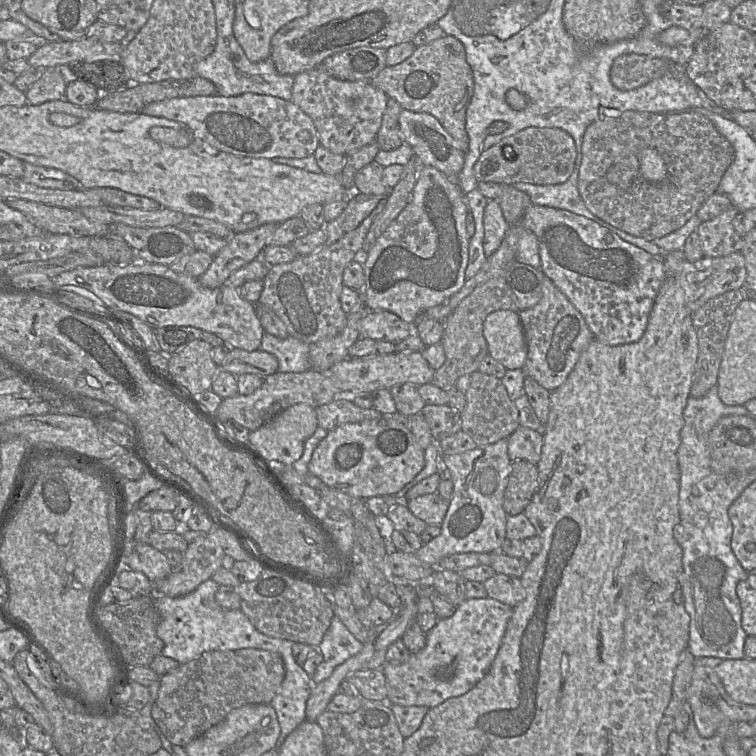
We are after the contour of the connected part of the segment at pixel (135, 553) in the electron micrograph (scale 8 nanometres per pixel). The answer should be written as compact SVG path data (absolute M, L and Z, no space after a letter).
M137 543L127 558L127 568L145 574L148 579L160 581L172 573L166 555L147 543Z

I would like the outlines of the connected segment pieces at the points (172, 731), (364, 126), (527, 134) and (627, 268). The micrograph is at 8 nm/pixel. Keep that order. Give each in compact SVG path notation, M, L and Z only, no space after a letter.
M255 648L204 652L199 658L181 664L160 677L160 688L152 706L151 716L173 745L185 747L223 721L232 710L246 704L270 704L282 685L285 673L283 659L276 652Z
M316 67L294 76L291 101L312 119L320 145L334 154L348 155L376 141L387 99L370 80L342 81Z
M531 126L483 150L474 165L474 175L478 182L560 184L571 176L576 156L575 140L567 131L558 127Z
M532 204L525 211L520 220L520 224L524 228L531 230L537 236L539 242L539 255L541 258L541 270L543 271L544 275L548 277L554 283L554 285L566 295L569 301L582 314L590 331L593 333L596 339L610 346L630 344L640 340L646 330L649 315L653 308L657 294L665 280L665 270L662 259L654 257L641 248L626 242L617 234L599 225L597 222L564 209Z

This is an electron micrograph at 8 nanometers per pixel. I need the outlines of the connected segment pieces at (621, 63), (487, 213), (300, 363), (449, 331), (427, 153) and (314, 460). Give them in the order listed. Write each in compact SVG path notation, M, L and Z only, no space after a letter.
M635 53L617 57L610 70L612 84L622 91L634 90L663 76L688 78L685 66L680 66L671 59Z
M489 200L484 211L483 248L486 257L491 256L501 245L510 224L506 221L499 202Z
M264 331L260 349L276 356L279 372L304 372L311 369L310 345L290 335L280 339Z
M504 278L490 279L477 286L444 321L444 333L441 344L444 347L446 360L435 370L431 383L447 391L455 386L457 379L479 369L479 364L488 354L488 345L483 334L483 323L486 317L496 310L519 312L514 296Z
M402 109L399 126L404 143L411 146L421 165L433 166L446 176L457 179L465 162L465 152L457 147L453 137L446 131L439 120L425 112L413 112Z
M395 412L382 414L373 420L342 424L330 430L312 454L308 465L309 473L321 479L325 485L363 500L396 494L410 483L425 465L425 452L409 430L408 418L410 417Z

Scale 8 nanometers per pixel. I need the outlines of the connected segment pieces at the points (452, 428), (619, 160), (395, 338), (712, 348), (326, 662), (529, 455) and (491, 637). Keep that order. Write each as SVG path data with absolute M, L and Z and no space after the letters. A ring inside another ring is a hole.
M425 404L420 413L427 421L431 434L438 443L462 429L460 412L449 405Z
M607 110L609 111L608 116L604 114L592 122L585 130L582 140L582 161L579 169L578 177L578 188L581 197L583 198L587 208L597 217L611 224L612 226L630 234L635 237L643 238L647 241L654 241L663 236L670 234L671 232L682 227L692 216L694 216L705 201L717 191L717 187L731 163L735 157L735 150L732 144L720 134L713 123L704 115L691 110L686 110L678 113L654 113L654 112L643 112L643 111L618 111L618 110ZM644 148L653 148L657 150L662 156L666 168L667 177L661 183L651 183L645 180L640 172L640 163L638 159L639 152ZM610 168L619 168L621 172L621 180L619 183L611 183L607 179L607 172Z
M366 310L359 322L360 338L388 341L397 345L413 333L414 325L390 311Z
M745 286L741 289L725 292L708 300L692 313L692 323L698 339L698 358L696 362L690 396L701 398L711 387L718 383L718 374L722 362L724 347L734 312L740 302L747 297Z
M334 616L318 646L323 655L323 661L311 676L313 685L329 678L336 667L358 654L363 645L364 643L360 642L337 616Z
M519 426L507 439L508 455L512 462L526 460L537 465L543 446L541 433Z
M490 598L466 599L455 605L454 614L439 619L426 633L426 645L400 664L386 662L381 667L387 679L390 705L433 708L449 698L469 692L488 672L499 650L513 608Z

